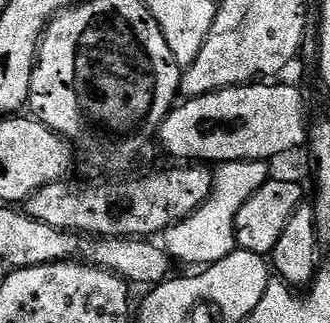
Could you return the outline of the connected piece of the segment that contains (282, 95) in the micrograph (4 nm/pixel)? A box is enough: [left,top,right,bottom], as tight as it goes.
[156,83,308,163]

